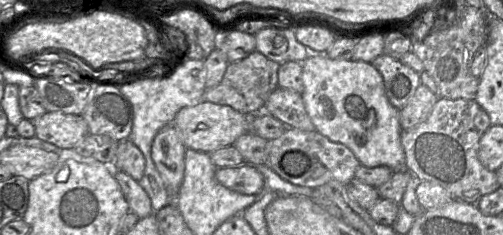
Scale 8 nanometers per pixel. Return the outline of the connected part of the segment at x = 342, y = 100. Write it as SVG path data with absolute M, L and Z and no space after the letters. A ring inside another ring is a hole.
M312 53L302 63L302 82L301 96L316 131L347 146L360 165L406 170L399 110L389 102L383 77L371 63L335 60L326 54Z

